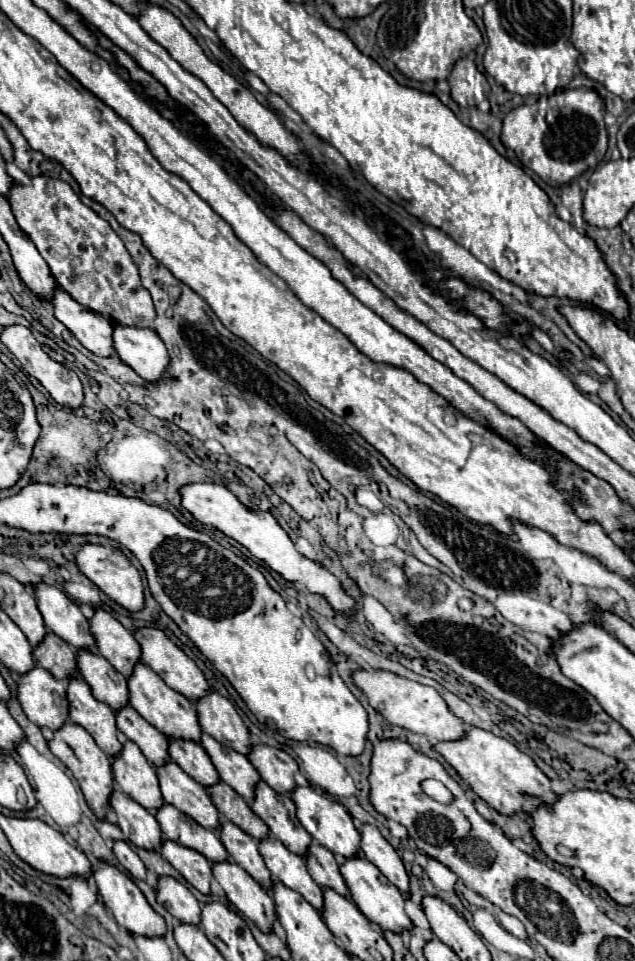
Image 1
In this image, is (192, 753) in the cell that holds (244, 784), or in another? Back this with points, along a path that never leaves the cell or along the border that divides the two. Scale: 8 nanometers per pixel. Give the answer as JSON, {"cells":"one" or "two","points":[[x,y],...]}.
{"cells":"two","points":[[199,743],[199,745],[206,751],[206,754],[210,757],[211,763],[214,765],[215,771],[218,771],[219,780]]}

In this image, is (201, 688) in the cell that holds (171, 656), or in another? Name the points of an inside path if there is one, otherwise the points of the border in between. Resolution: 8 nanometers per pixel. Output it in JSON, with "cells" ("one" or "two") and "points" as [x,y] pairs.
{"cells":"one","points":[[187,677]]}

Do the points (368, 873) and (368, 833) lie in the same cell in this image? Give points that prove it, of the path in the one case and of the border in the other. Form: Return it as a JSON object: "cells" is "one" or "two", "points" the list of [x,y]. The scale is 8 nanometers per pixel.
{"cells":"two","points":[[360,854],[372,862],[406,896]]}

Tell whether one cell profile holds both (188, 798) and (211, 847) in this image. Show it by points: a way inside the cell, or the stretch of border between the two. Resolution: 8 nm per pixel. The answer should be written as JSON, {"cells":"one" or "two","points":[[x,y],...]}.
{"cells":"two","points":[[165,803],[172,804],[172,806],[190,816],[198,824],[216,830]]}

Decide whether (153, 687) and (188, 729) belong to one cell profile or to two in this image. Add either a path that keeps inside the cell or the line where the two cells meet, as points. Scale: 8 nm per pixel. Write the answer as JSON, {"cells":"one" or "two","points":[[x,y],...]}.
{"cells":"one","points":[[163,703]]}

